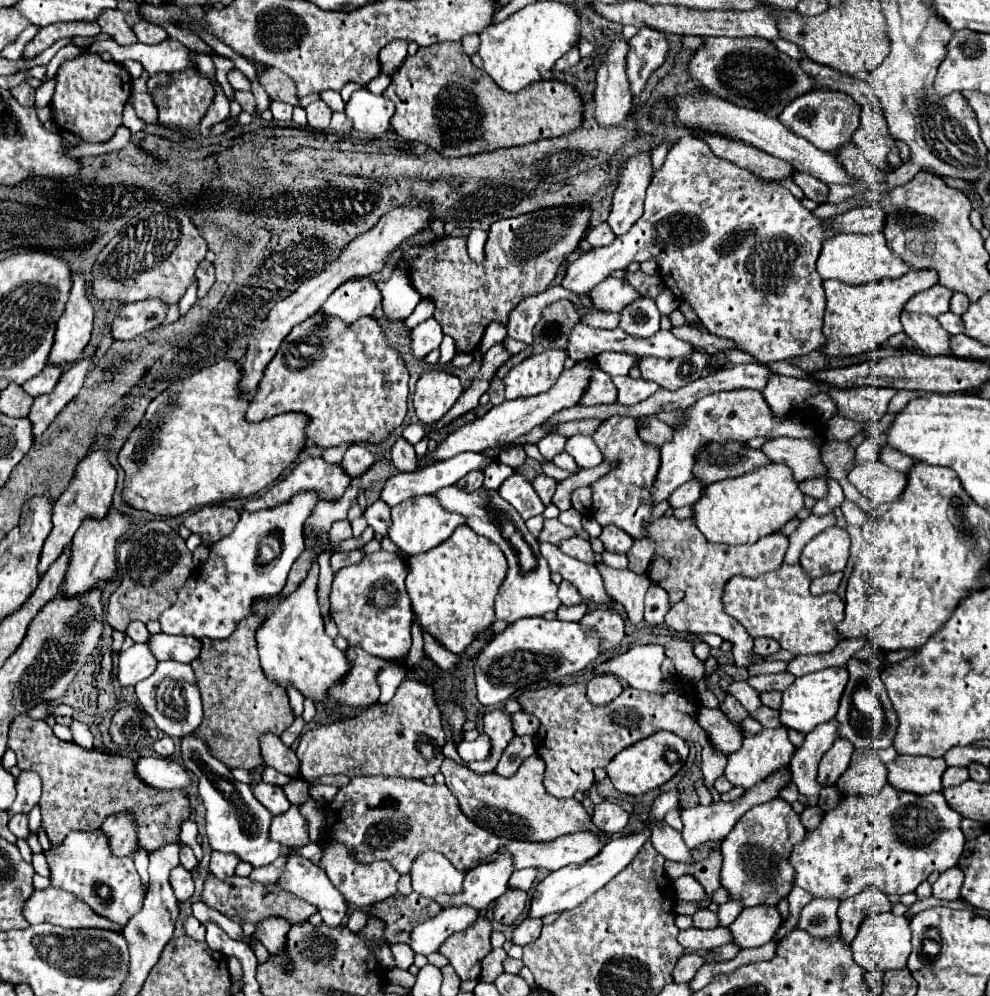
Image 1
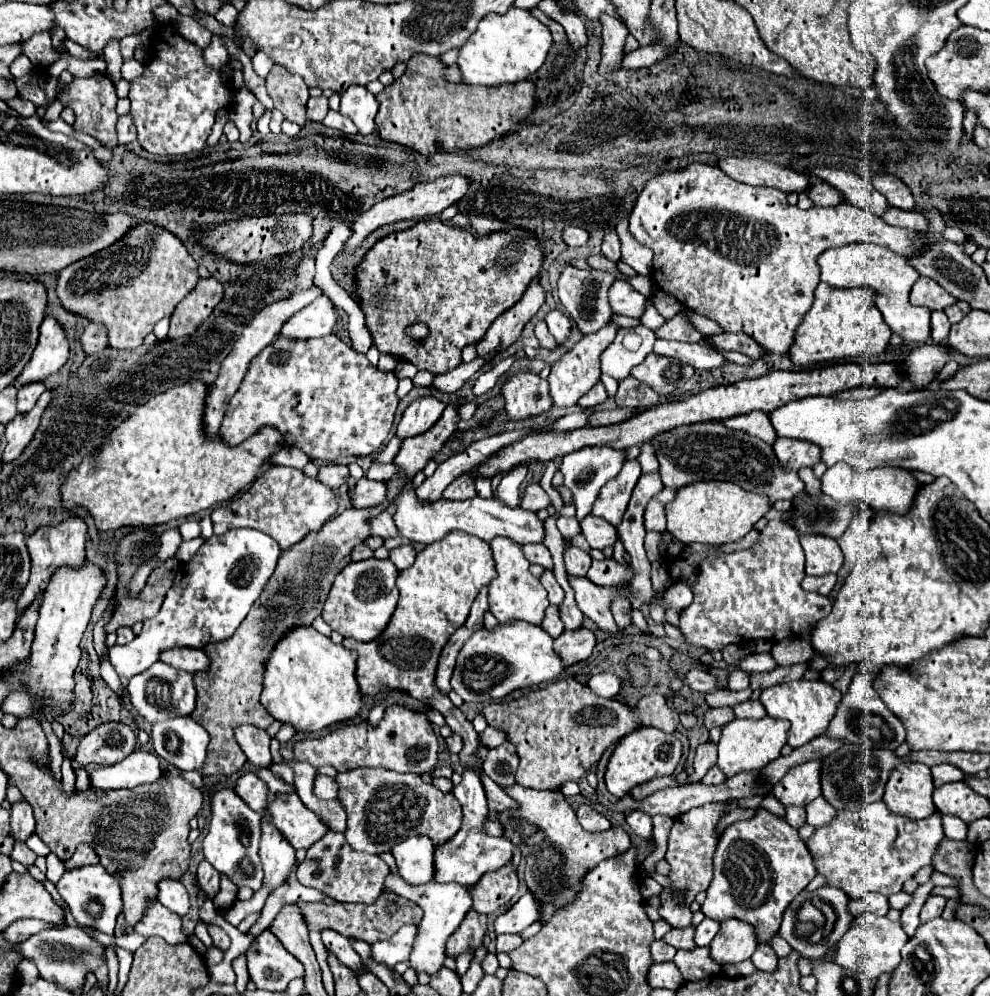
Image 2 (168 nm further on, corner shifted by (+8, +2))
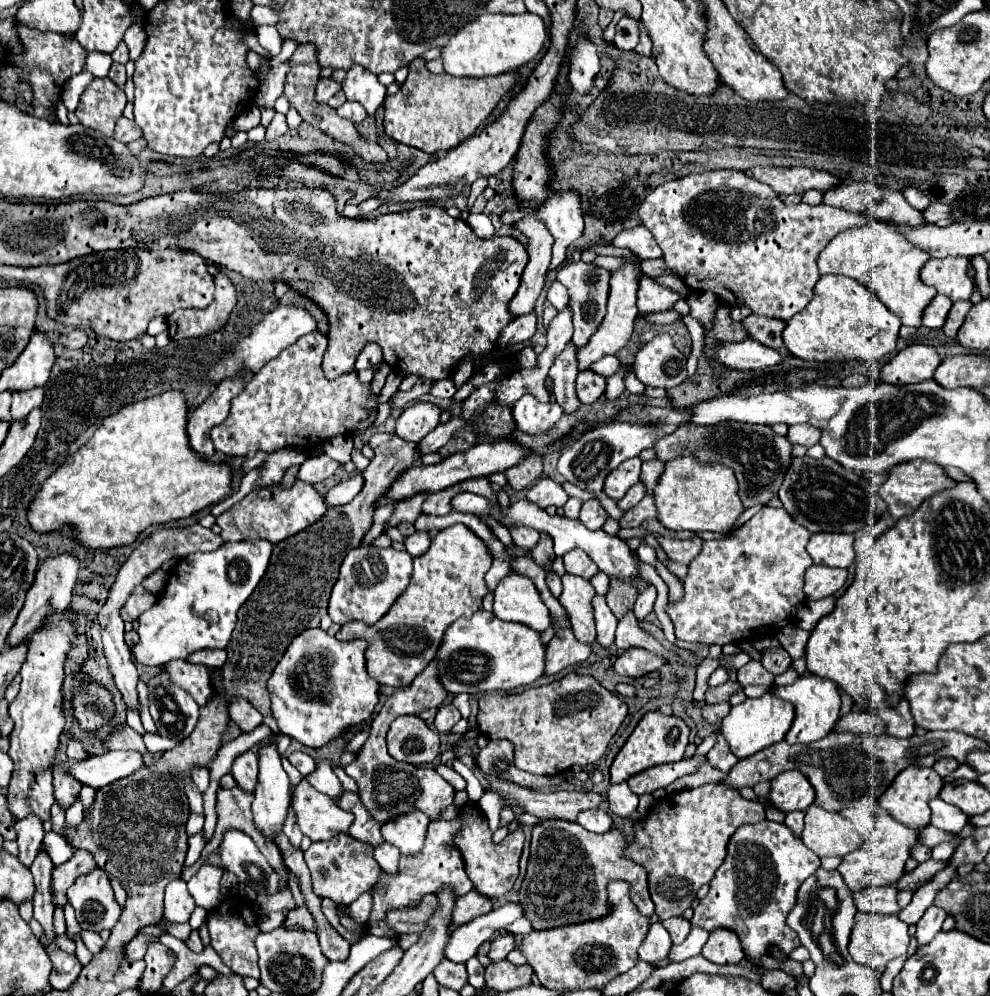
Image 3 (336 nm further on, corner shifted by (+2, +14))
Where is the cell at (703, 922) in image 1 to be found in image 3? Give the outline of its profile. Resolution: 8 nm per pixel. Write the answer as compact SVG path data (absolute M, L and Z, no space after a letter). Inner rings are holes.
M702 784L656 800L646 818L634 824L634 840L624 848L624 856L646 870L658 918L682 916L700 886L709 884L724 862L726 844L736 828L760 822L764 816L766 812L760 802L746 800L738 790L726 788L724 784Z

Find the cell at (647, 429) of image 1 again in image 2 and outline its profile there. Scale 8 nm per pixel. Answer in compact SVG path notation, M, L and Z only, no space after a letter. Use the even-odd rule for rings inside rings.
M644 442L640 446L640 456L638 456L638 462L642 466L642 472L654 472L658 470L658 460L654 456L654 448L650 442Z

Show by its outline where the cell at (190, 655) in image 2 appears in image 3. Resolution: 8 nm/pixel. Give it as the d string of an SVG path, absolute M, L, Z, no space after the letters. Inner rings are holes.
M198 650L188 656L188 662L204 664L208 668L222 668L226 662L226 650Z

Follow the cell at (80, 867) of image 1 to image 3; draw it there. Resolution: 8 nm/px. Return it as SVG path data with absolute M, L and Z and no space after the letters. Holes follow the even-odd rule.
M94 868L90 874L80 876L70 888L68 888L68 902L74 906L76 910L76 920L84 930L92 930L92 932L102 932L102 930L110 930L116 926L118 918L120 918L120 904L114 900L114 892L110 888L110 882L106 878L106 872L100 868Z

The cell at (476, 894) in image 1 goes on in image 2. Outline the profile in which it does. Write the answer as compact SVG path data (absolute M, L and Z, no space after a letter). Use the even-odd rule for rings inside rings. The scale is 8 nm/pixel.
M390 872L386 878L384 892L400 894L400 896L416 902L424 910L424 918L418 924L418 938L416 938L414 950L410 954L410 968L414 968L416 972L428 972L428 974L438 972L444 964L444 958L446 958L444 944L446 944L448 936L460 926L466 912L472 908L470 888L460 886L460 884L440 884L440 882L428 882L428 884L412 886L412 884L406 884L398 874Z

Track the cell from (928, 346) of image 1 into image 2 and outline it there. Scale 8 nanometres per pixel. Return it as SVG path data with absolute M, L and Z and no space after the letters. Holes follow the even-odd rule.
M854 242L854 244L824 250L818 256L818 266L820 266L820 280L830 286L836 288L868 286L880 292L880 295L874 299L876 307L884 316L886 324L892 328L892 332L896 332L902 340L914 344L926 344L930 340L930 310L912 306L908 302L910 288L920 278L920 274L906 262L904 256L898 256L886 246Z

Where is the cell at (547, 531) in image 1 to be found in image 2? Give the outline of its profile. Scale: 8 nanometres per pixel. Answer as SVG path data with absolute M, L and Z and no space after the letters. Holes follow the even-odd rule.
M560 516L560 518L558 518L558 530L562 532L564 538L568 538L568 536L576 536L576 534L580 534L580 522L578 522L576 518Z

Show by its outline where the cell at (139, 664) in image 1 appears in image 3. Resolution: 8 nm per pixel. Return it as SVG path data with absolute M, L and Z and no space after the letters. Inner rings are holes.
M246 540L246 542L226 542L214 552L196 552L180 560L178 566L170 572L168 584L158 602L138 618L140 642L132 648L132 656L136 658L136 662L144 666L162 666L168 660L186 660L196 650L226 648L236 626L236 612L248 600L248 596L254 592L260 578L264 576L270 562L270 554L272 544L268 540L256 542Z

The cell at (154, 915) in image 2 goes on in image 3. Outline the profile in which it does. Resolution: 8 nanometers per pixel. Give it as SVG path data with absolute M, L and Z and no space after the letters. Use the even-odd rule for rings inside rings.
M164 918L160 921L158 926L162 927L167 934L176 936L178 940L188 940L188 936L190 936L190 932L192 932L190 924L168 924Z

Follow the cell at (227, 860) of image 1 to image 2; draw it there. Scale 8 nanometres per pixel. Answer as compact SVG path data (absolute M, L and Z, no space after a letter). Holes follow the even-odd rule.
M202 860L198 864L198 882L206 892L206 898L214 898L214 894L220 890L220 874L214 872L214 868L210 868L210 864L206 864L206 860Z

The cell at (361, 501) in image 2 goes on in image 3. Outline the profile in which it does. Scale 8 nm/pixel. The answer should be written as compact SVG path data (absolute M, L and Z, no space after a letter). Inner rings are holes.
M358 474L358 476L352 476L340 484L336 484L334 488L330 488L326 494L324 494L324 502L328 506L344 506L348 504L362 488L364 484L364 478Z

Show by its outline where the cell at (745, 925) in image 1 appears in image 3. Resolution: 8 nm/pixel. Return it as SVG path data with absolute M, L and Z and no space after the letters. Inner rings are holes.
M714 930L702 948L702 956L714 964L738 964L744 958L744 952L734 932Z

